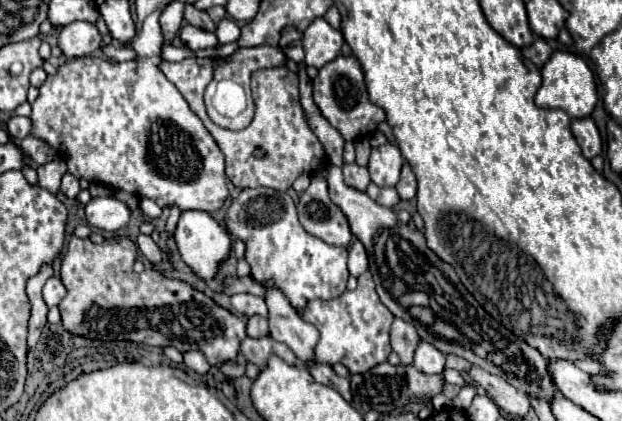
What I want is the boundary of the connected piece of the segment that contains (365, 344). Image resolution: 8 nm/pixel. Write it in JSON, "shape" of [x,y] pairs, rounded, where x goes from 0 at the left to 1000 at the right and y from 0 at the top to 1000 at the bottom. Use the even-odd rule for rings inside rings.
{"shape":[[[593,644],[577,658],[574,691],[551,696],[532,715],[503,710],[490,724],[484,753],[494,767],[506,772],[516,796],[506,824],[506,853],[516,862],[551,862],[564,886],[587,886],[606,862],[622,857],[629,838],[625,777],[632,762],[632,743],[609,715],[603,696],[603,667]]]}

